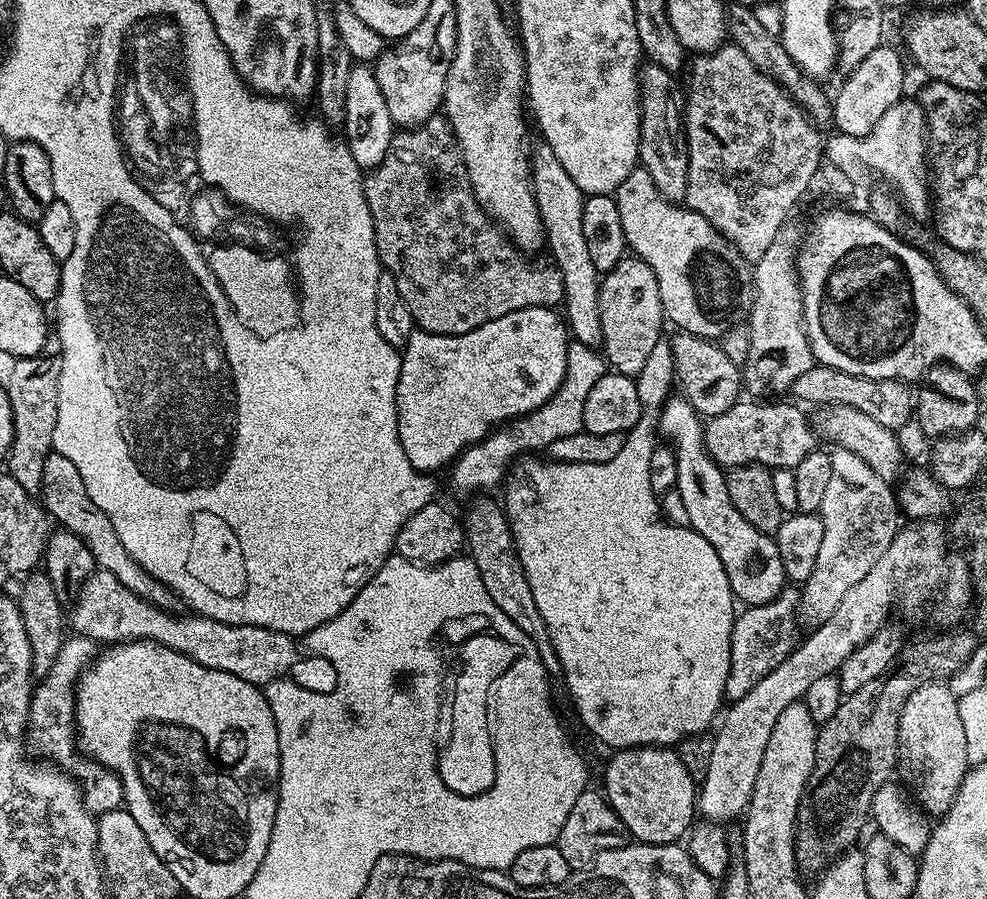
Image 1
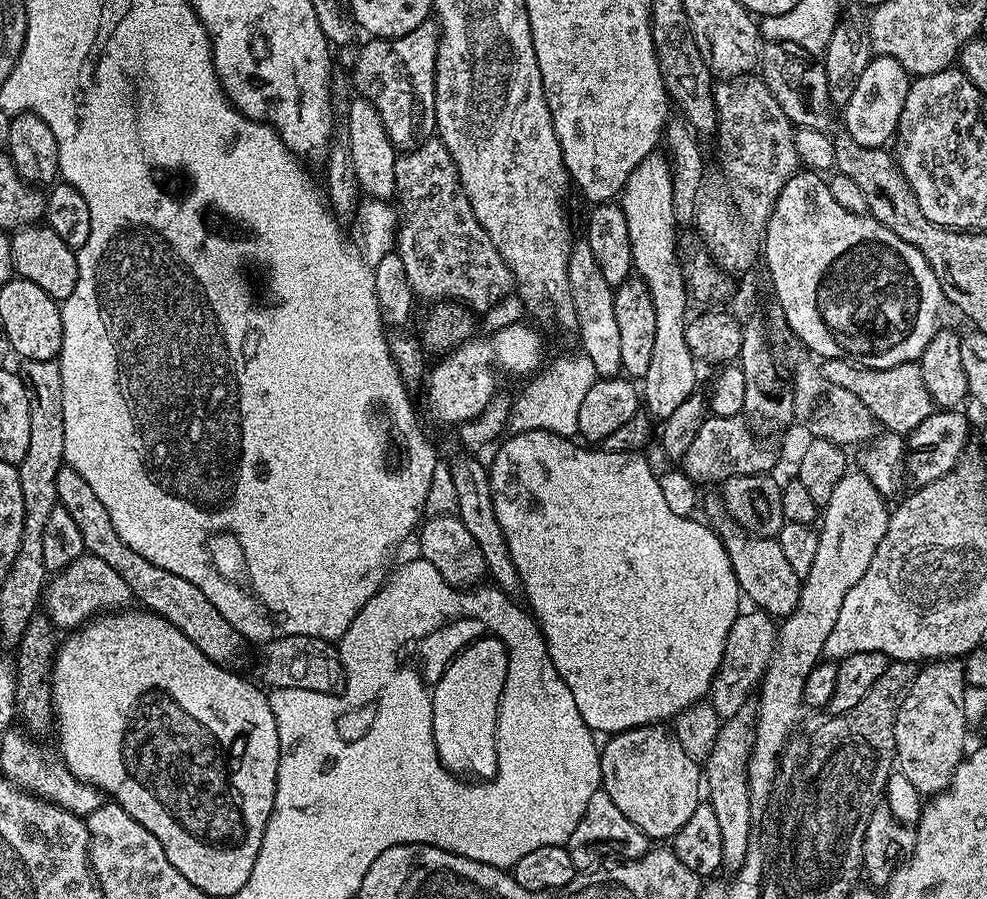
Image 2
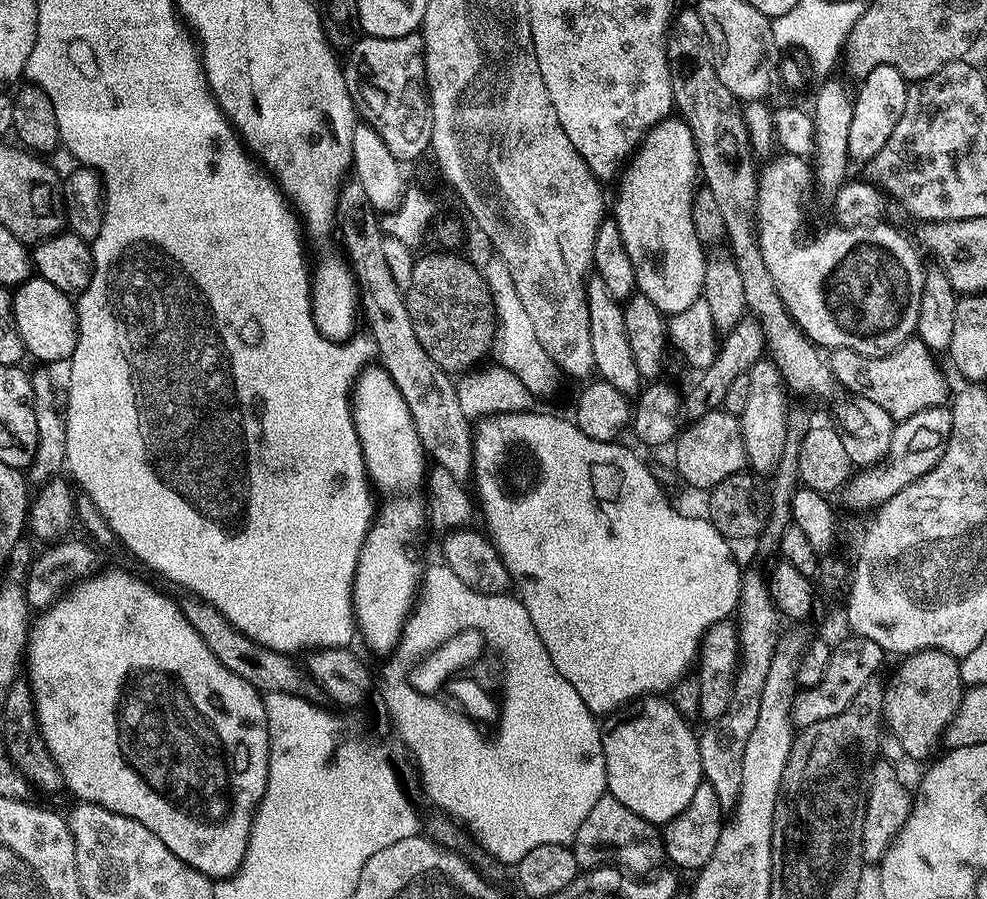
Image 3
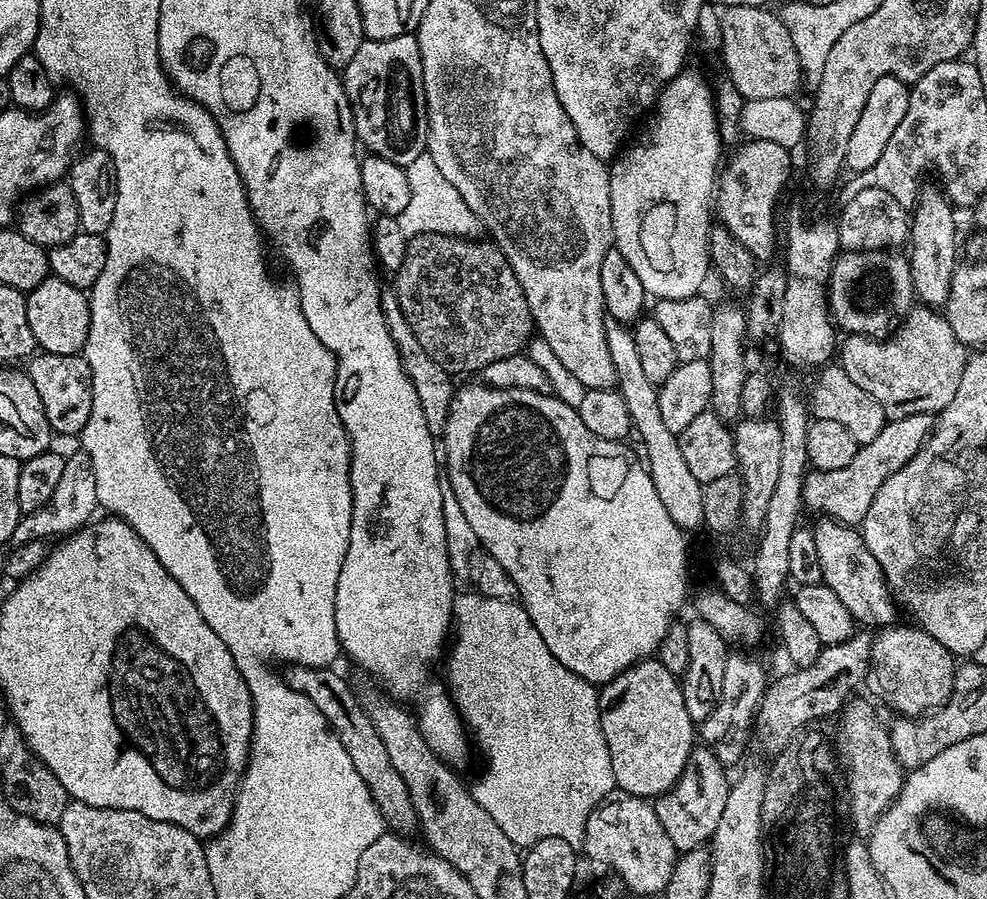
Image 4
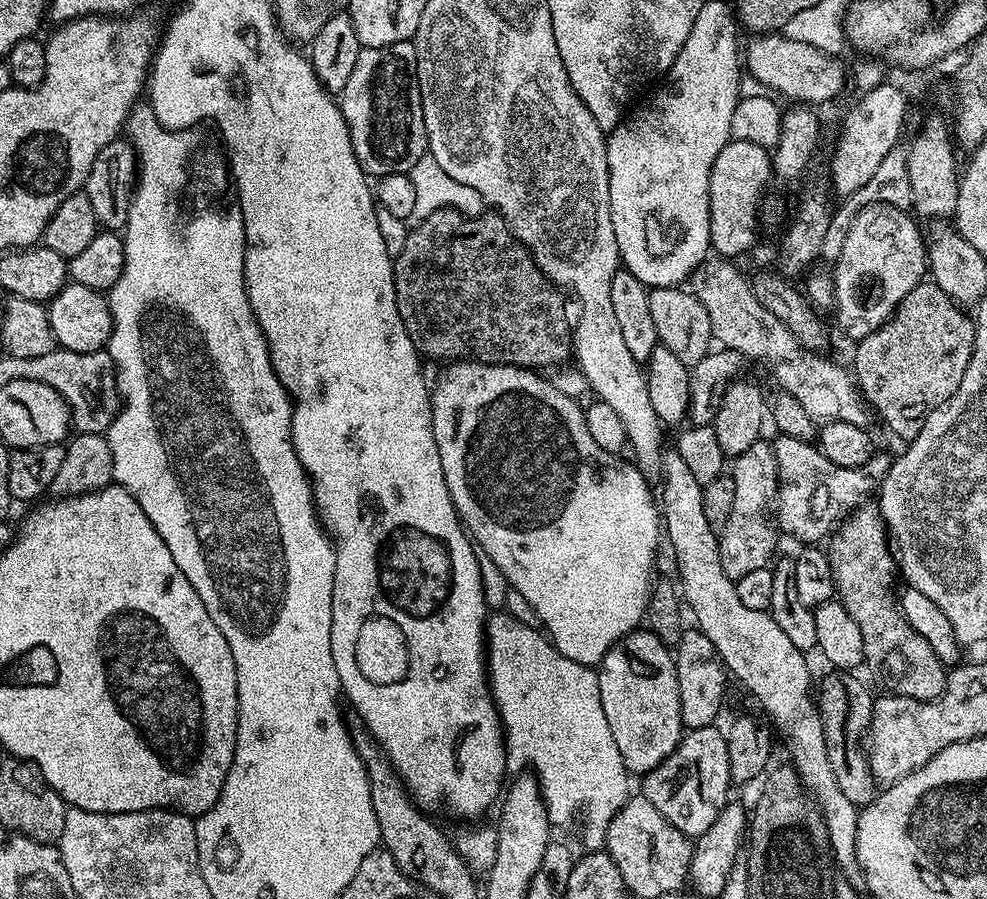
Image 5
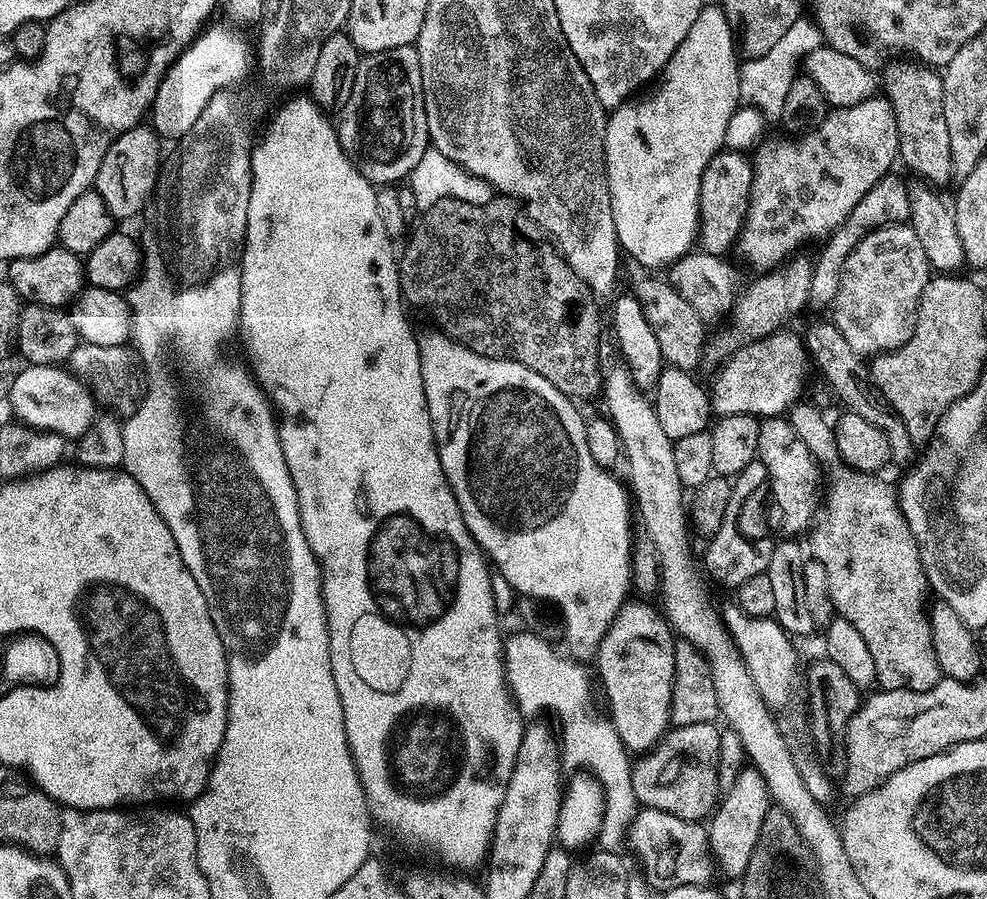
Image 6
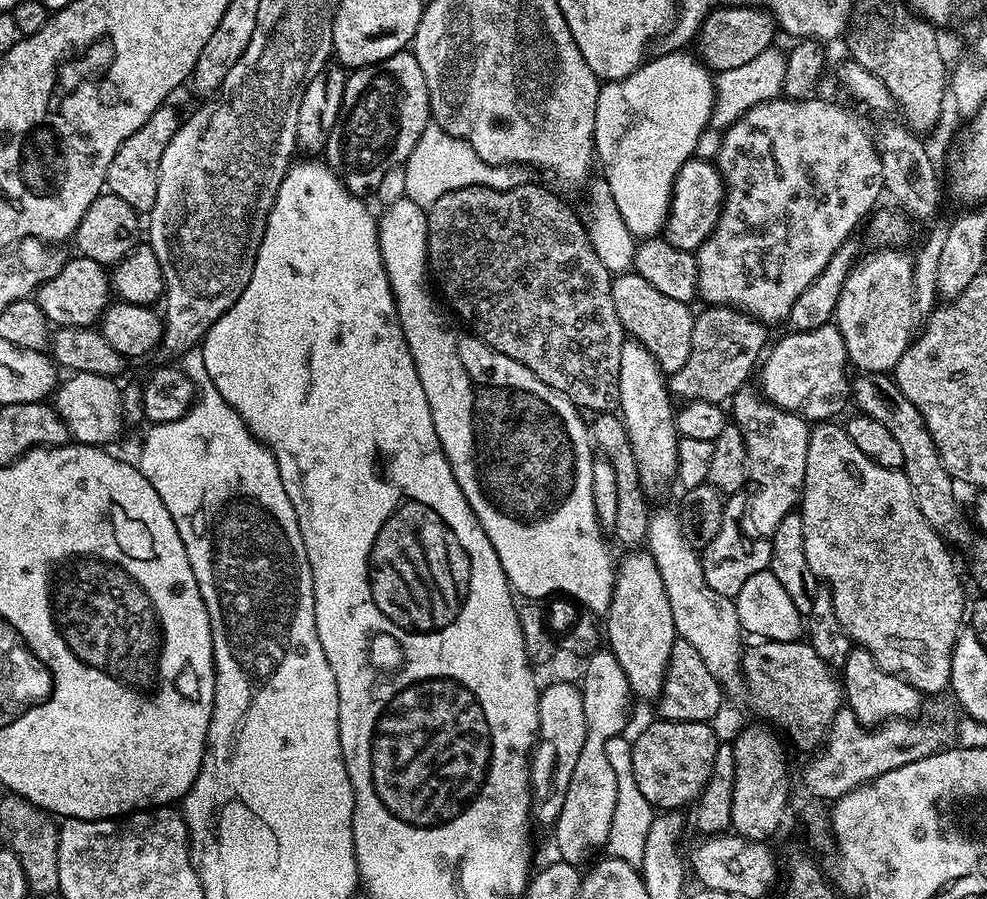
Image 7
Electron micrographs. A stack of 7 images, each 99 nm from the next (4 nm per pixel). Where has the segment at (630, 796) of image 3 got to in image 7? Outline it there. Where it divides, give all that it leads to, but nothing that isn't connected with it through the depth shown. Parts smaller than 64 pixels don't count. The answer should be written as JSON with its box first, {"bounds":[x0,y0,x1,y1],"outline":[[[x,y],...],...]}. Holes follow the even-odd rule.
{"bounds":[606,550,677,701],"outline":[[[628,550],[624,557],[619,557],[615,565],[616,581],[612,591],[612,601],[606,613],[606,644],[618,660],[629,680],[633,697],[655,701],[664,685],[664,675],[670,662],[672,647],[677,640],[674,614],[670,614],[670,598],[666,598],[666,586],[662,586],[662,574],[658,574],[658,566],[654,558],[646,550]]]}

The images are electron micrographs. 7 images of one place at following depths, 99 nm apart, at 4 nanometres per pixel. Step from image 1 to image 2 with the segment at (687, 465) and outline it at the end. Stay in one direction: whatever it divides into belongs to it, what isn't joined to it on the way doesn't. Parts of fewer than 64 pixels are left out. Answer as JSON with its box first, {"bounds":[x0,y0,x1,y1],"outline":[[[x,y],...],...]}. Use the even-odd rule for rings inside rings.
{"bounds":[702,494,802,618],"outline":[[[712,494],[712,497],[708,501],[703,501],[702,510],[704,506],[704,512],[707,523],[710,525],[713,532],[716,533],[716,537],[722,542],[722,546],[726,550],[726,554],[730,558],[730,566],[734,570],[734,578],[738,582],[741,593],[745,597],[748,596],[753,600],[757,609],[763,610],[773,618],[783,618],[789,616],[789,614],[796,609],[796,603],[800,597],[800,586],[802,578],[794,570],[794,566],[790,566],[790,562],[786,562],[786,554],[782,554],[782,546],[779,539],[769,538],[767,536],[753,536],[752,533],[746,531],[742,526],[738,526],[738,522],[734,522],[728,516],[728,511],[724,509],[723,503],[719,495]]]}

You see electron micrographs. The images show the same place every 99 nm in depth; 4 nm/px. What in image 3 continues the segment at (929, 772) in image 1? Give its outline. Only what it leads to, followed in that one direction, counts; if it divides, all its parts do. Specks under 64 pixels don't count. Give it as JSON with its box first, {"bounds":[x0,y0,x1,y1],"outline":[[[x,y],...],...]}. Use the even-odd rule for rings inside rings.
{"bounds":[883,648,966,760],"outline":[[[923,648],[920,652],[910,652],[903,657],[904,660],[896,668],[892,681],[887,681],[884,690],[883,719],[886,728],[896,735],[900,748],[912,760],[924,760],[932,752],[932,747],[938,744],[948,723],[956,716],[958,706],[962,702],[966,685],[960,677],[960,660],[949,652],[937,648]]]}

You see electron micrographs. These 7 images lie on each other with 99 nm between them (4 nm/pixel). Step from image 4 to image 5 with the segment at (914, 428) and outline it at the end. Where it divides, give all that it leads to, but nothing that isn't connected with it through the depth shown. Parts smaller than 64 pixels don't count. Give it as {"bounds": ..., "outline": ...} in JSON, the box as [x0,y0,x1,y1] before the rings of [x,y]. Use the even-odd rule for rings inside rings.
{"bounds":[772,435,893,546],"outline":[[[777,435],[775,439],[772,449],[778,466],[778,528],[783,535],[785,532],[786,535],[801,540],[799,543],[804,546],[819,545],[840,521],[865,503],[871,497],[868,495],[871,492],[873,495],[879,489],[893,462],[891,455],[877,451],[860,468],[843,468],[834,466],[834,462],[822,455],[815,443],[793,436]]]}

